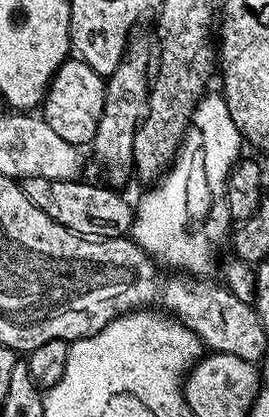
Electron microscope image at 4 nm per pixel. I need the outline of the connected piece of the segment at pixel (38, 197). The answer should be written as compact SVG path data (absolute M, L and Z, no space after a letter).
M30 177L23 180L26 197L46 213L58 225L70 229L75 235L99 237L100 239L122 239L132 230L134 207L120 196L119 190L107 185L95 187L85 181L62 181L50 177Z

